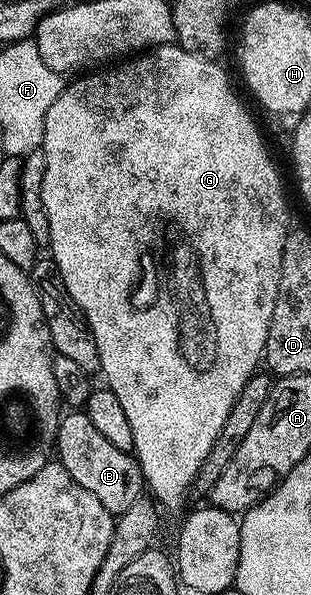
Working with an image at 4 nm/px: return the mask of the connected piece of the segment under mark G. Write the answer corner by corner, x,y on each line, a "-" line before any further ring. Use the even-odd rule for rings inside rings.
172,43
140,52
102,71
84,72
72,80
75,81
72,85
71,82
64,84
61,95
53,99
53,107
49,107
49,115
45,115
45,135
41,146
45,155
45,179
41,183
38,201
45,207
49,219
50,260
97,343
97,355
101,355
99,373
107,380
104,381
106,388
117,395
129,419
135,448
133,456
143,473
146,492
164,510
182,507
187,489
189,493
194,486
195,476
209,451
213,451
213,443
217,443
217,435
221,435
221,427
225,427
233,403
237,403
237,395
241,395
245,383
249,383
264,360
269,323
273,319
273,307
277,307
277,291
281,283
281,255
289,232
287,197
283,194
279,169
250,111
239,102
226,71
219,63
215,59
198,57
196,53

